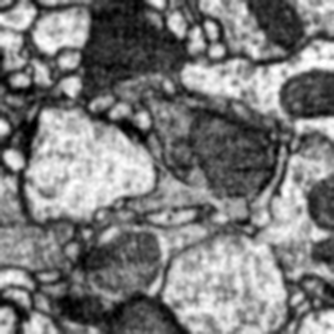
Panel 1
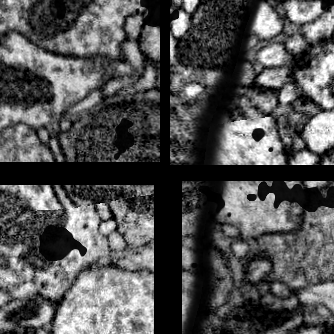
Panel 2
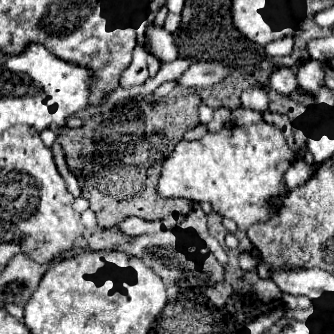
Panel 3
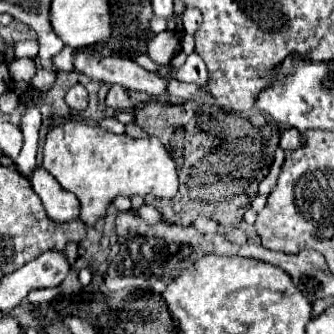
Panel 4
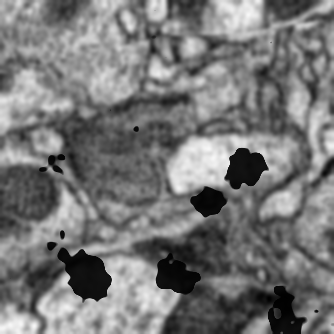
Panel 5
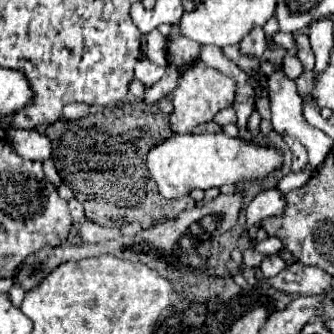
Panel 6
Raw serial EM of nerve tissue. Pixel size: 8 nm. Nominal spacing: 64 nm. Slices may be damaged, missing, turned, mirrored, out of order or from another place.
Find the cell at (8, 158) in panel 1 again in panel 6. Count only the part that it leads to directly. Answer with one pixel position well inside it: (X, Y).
(271, 203)

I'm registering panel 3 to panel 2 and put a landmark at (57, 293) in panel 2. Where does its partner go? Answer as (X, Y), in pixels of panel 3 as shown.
(34, 273)

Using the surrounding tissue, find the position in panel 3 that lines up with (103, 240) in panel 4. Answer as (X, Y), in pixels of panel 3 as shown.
(230, 240)

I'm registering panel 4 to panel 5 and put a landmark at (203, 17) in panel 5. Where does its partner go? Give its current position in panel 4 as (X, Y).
(118, 15)

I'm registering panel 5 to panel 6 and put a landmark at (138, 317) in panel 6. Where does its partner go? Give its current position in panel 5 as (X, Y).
(150, 315)

